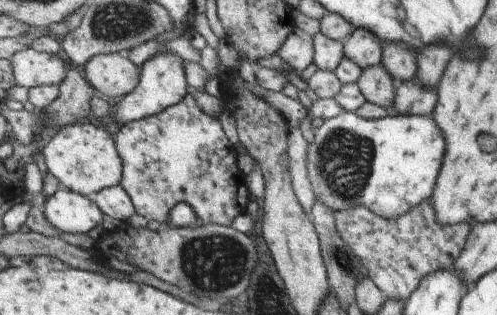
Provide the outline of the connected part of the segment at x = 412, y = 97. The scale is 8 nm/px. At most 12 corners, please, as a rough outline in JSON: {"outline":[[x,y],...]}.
{"outline":[[414,78],[395,88],[390,112],[430,115],[435,87]]}

